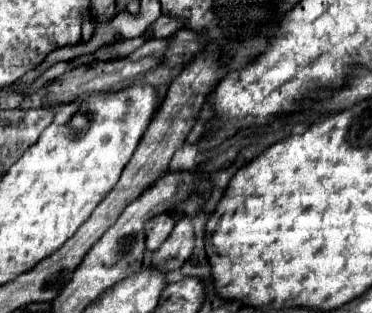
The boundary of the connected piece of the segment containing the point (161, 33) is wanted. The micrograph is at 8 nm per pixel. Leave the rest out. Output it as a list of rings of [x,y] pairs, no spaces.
[[[160,16],[154,24],[148,26],[146,34],[150,38],[170,38],[174,30],[182,28],[182,24],[176,20],[176,18],[170,18],[170,16]]]

